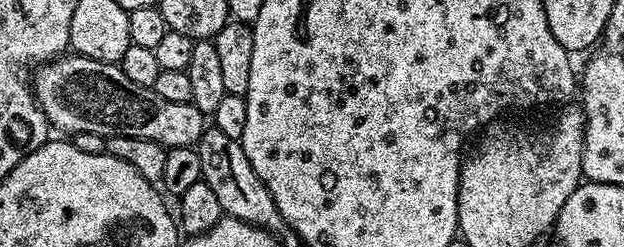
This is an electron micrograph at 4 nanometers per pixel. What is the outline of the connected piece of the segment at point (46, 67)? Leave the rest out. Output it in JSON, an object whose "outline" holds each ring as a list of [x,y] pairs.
{"outline":[[[66,53],[56,59],[51,59],[50,62],[42,64],[37,68],[32,75],[32,90],[34,98],[37,99],[38,104],[42,107],[42,112],[46,115],[46,122],[50,124],[51,128],[62,131],[70,131],[71,136],[79,135],[80,133],[96,133],[97,135],[112,136],[123,135],[124,137],[144,137],[144,141],[156,141],[161,147],[194,147],[198,142],[198,138],[202,136],[203,131],[208,126],[207,116],[203,115],[200,109],[194,107],[192,103],[185,103],[184,105],[172,105],[172,101],[164,101],[164,97],[160,97],[160,93],[156,93],[153,87],[141,87],[136,85],[136,81],[131,81],[128,77],[124,77],[121,66],[116,63],[101,63],[100,61],[92,61],[88,57],[79,55],[77,53]]]}

